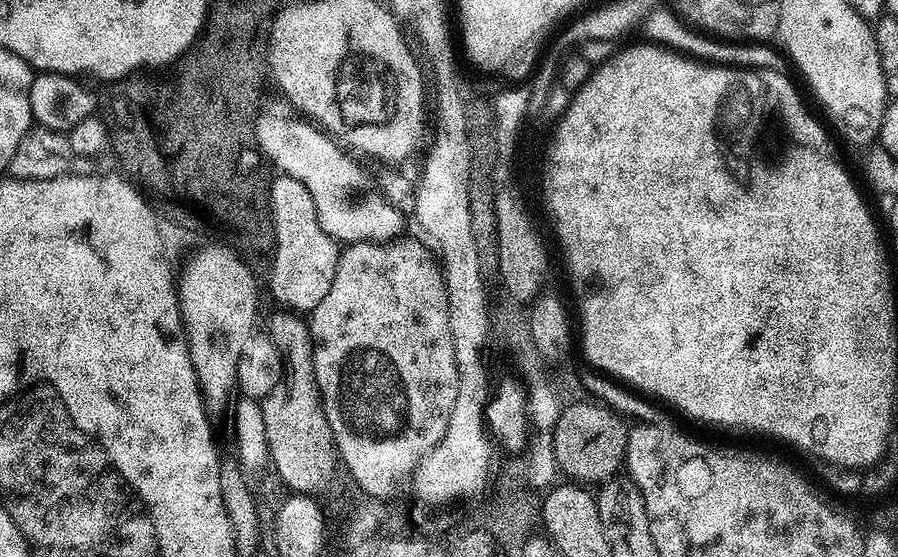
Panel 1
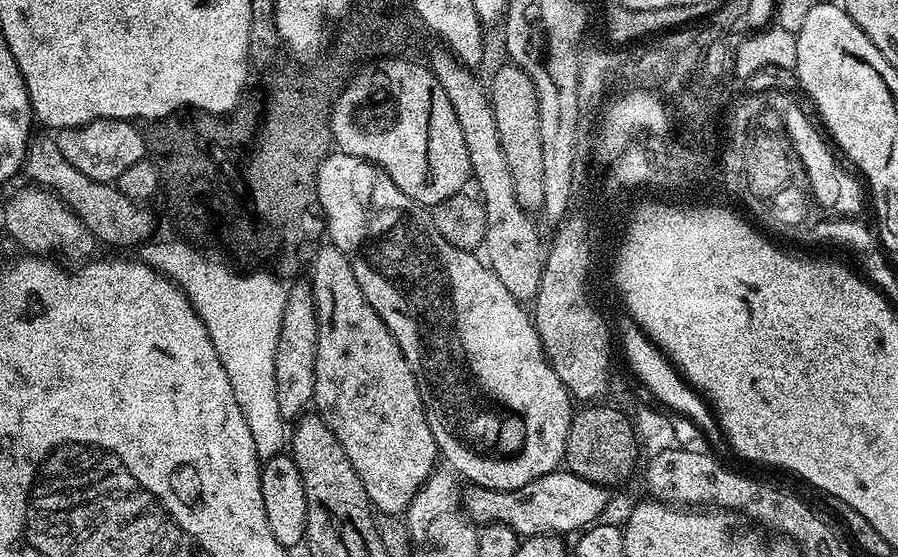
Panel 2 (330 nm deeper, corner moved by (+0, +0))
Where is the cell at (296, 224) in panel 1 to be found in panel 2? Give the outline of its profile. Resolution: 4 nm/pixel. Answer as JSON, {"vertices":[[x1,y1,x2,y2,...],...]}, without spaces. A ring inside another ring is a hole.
{"vertices":[[293,283,288,288,288,301,282,318,282,330,278,338,276,358,274,360,278,414,282,414,282,418,286,422,295,421,305,415,312,404,316,343,318,342,316,303,312,297,311,287,307,283,294,284,296,283]]}

